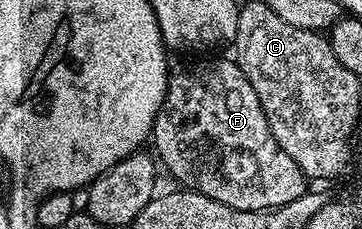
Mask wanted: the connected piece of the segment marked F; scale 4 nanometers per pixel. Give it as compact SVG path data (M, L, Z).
M213 57L197 58L195 62L187 62L177 67L174 65L168 73L166 94L158 114L155 116L151 135L152 145L155 144L155 148L153 147L154 153L158 156L162 167L164 164L170 174L182 183L180 184L182 187L205 194L206 197L213 198L214 201L225 202L225 206L233 206L233 210L262 212L285 206L289 202L293 202L293 198L301 198L301 194L309 191L307 175L297 166L297 162L293 162L293 158L289 158L289 154L285 154L285 150L281 150L277 138L273 138L273 130L265 118L265 110L261 110L261 102L257 98L257 90L253 90L253 86L249 86L249 78L245 78L245 74L239 69L239 65L235 63L234 59L227 58L225 60Z

